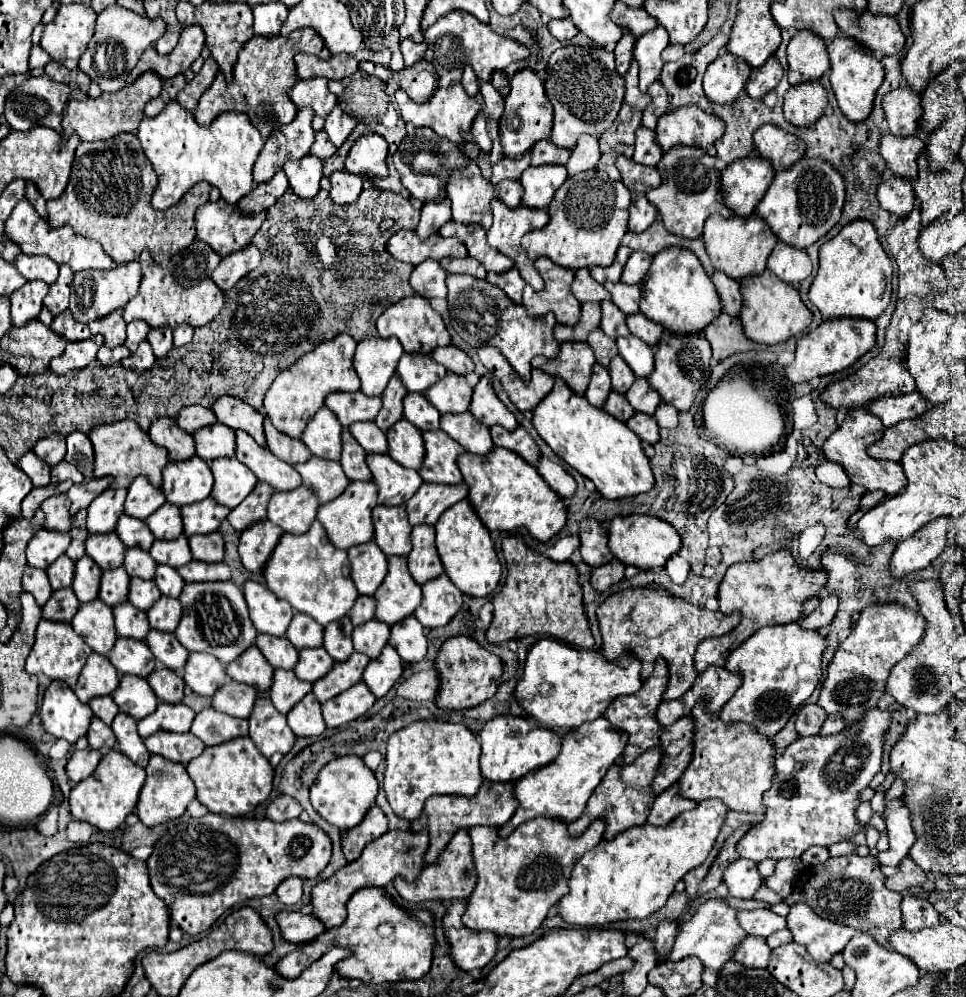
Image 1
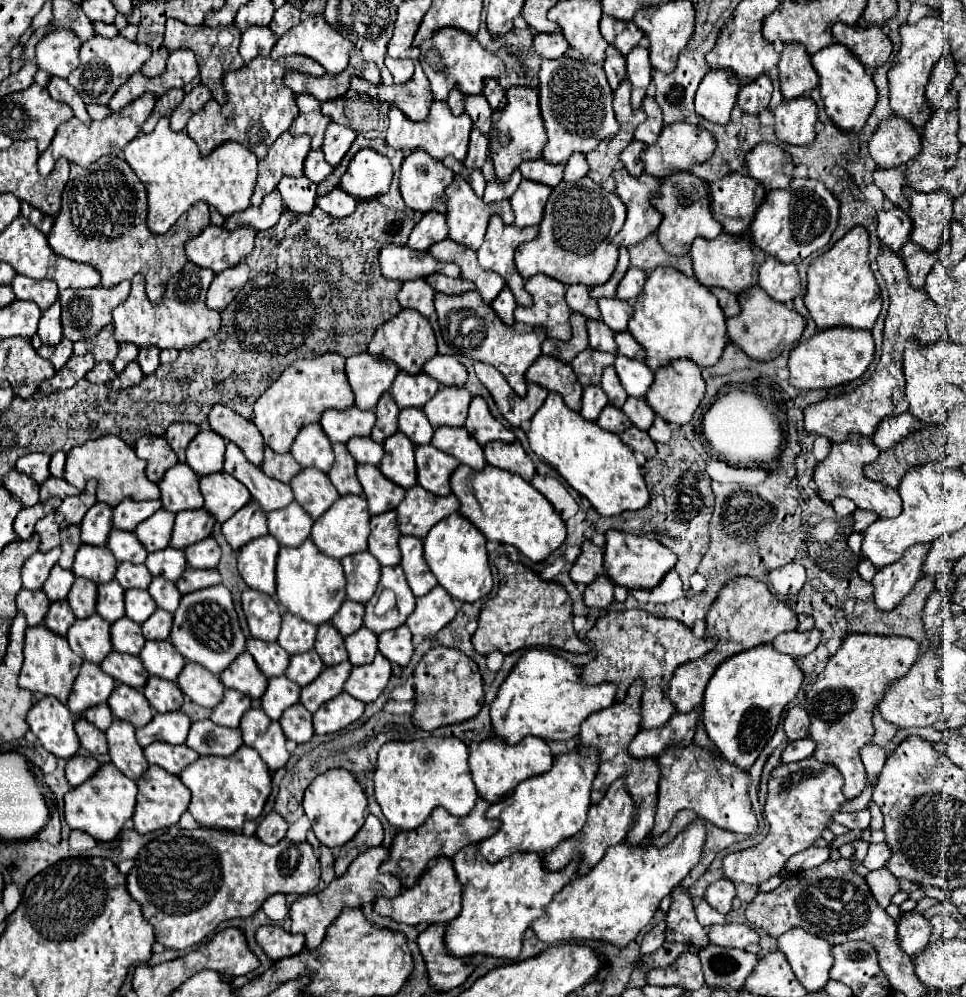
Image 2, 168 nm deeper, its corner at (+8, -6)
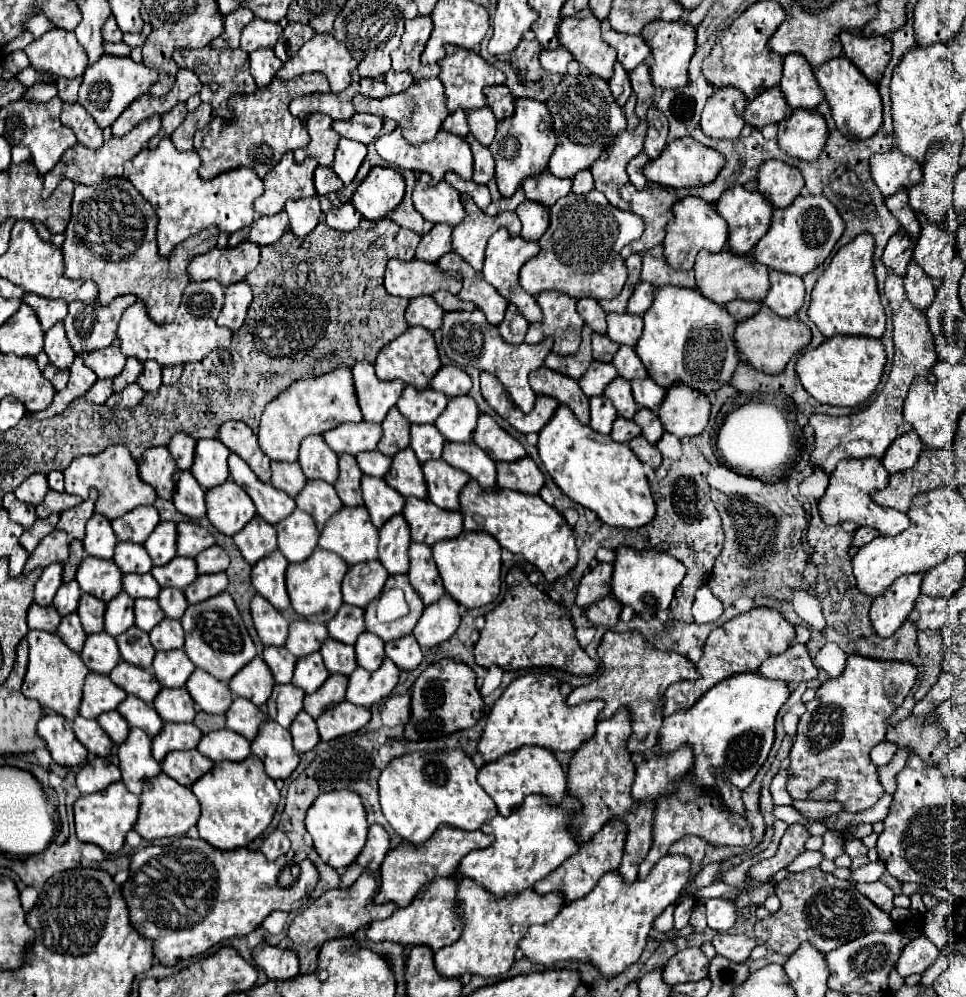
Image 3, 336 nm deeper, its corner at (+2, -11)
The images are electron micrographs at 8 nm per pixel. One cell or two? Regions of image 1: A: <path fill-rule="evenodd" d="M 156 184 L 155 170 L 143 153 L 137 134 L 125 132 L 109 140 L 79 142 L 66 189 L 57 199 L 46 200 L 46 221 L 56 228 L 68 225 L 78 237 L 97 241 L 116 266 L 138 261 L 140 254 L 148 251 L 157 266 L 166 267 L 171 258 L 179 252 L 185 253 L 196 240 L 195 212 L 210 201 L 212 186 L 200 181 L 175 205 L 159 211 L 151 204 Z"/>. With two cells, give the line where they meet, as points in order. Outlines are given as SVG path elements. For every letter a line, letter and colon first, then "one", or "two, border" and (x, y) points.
A: one

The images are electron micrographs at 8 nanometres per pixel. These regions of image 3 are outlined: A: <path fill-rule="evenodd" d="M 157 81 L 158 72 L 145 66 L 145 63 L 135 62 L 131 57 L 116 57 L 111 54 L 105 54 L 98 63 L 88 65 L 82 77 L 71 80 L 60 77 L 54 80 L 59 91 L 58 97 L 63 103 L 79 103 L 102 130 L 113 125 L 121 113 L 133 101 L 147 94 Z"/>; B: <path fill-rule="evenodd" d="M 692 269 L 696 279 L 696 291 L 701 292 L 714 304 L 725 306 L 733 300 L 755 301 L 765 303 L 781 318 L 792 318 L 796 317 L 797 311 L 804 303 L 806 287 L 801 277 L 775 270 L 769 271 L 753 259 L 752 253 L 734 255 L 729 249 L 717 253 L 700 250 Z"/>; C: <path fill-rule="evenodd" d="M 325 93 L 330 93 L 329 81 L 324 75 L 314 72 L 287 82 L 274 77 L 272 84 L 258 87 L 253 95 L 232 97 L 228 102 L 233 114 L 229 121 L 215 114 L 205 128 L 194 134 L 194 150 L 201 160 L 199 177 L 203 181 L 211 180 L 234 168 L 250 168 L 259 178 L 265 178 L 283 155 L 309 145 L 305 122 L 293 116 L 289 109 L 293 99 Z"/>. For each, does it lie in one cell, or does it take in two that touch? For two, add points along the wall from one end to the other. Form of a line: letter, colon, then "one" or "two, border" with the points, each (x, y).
A: two, border (82, 77), (77, 93), (78, 102)
B: two, border (770, 271), (768, 274), (769, 287), (762, 300), (763, 302)
C: one

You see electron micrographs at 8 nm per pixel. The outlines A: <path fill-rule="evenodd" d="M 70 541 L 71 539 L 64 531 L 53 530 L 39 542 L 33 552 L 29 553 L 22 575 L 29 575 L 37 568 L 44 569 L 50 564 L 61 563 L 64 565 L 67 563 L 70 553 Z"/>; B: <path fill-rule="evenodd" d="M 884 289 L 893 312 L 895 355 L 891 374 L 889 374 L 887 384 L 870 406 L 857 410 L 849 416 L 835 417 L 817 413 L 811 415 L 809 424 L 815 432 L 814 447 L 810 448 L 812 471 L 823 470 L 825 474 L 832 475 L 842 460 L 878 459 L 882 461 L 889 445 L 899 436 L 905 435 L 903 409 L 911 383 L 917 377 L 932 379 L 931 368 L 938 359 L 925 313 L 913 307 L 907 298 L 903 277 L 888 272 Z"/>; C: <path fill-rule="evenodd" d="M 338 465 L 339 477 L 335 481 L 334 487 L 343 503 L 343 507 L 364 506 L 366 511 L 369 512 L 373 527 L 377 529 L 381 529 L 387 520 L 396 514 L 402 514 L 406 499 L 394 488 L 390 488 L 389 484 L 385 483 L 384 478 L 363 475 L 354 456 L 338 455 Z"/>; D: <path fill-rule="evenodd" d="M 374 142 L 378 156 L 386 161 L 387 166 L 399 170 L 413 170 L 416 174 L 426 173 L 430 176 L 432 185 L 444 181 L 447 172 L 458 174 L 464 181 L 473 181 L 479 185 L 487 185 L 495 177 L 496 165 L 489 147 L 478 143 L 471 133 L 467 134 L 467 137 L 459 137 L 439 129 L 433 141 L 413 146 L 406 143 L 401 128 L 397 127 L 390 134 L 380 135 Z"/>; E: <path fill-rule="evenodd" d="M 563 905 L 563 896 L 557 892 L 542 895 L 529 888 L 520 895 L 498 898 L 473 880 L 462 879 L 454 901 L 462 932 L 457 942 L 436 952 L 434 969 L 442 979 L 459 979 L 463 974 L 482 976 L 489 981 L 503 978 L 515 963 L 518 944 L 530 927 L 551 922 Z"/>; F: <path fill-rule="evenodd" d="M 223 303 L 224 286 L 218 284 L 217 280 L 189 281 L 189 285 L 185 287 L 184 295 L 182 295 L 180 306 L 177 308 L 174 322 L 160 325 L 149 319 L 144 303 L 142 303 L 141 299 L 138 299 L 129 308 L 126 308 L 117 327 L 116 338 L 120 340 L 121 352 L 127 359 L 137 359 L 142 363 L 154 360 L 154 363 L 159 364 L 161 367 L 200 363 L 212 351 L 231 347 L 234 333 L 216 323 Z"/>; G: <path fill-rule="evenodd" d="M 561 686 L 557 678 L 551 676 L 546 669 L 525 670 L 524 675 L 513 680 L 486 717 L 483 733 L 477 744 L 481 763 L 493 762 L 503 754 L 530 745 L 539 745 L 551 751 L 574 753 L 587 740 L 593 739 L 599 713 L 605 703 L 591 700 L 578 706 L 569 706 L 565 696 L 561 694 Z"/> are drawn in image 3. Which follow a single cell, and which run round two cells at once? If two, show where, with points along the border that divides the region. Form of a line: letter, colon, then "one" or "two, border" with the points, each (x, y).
A: one
B: one
C: two, border (363, 475), (359, 480), (359, 486), (364, 505)
D: two, border (465, 137), (464, 139), (470, 148), (473, 160), (472, 180)
E: one
F: one
G: one

